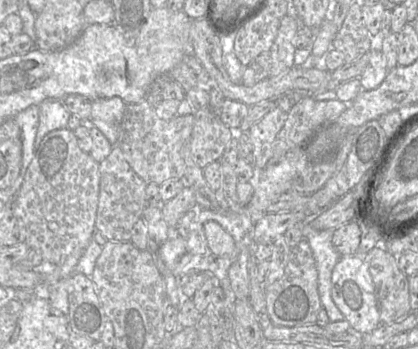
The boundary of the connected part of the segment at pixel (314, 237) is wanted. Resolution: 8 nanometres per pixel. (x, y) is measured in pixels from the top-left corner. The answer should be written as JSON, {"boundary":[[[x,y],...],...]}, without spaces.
{"boundary":[[[308,222],[303,226],[303,237],[307,239],[313,253],[318,273],[318,293],[322,307],[330,322],[345,320],[331,295],[331,276],[340,259],[340,254],[332,243],[333,230],[316,230]]]}

